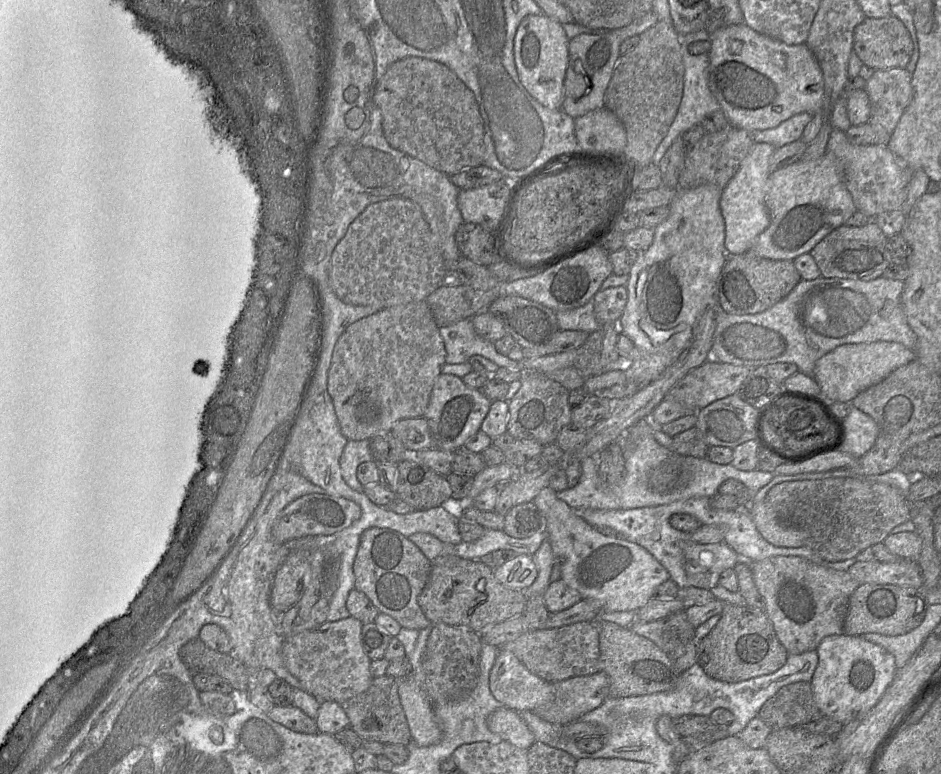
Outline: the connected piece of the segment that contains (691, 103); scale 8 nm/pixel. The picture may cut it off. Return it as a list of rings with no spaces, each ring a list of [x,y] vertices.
[[[693,42],[682,43],[682,56],[683,63],[685,66],[683,96],[677,111],[677,115],[673,123],[671,124],[667,135],[661,141],[652,157],[652,163],[655,165],[659,165],[666,151],[679,135],[682,137],[683,132],[687,131],[688,129],[690,129],[695,125],[699,125],[707,114],[719,111],[721,109],[720,104],[718,103],[717,99],[715,98],[715,96],[713,95],[713,93],[709,88],[708,83],[708,71],[710,65],[709,54],[704,53],[694,55],[690,53],[689,45],[691,43]]]

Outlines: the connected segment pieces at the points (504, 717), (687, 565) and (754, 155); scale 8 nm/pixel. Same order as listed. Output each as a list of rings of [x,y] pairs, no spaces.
[[[497,708],[487,717],[486,723],[491,732],[516,747],[528,749],[535,742],[534,734],[520,715],[512,709]]]
[[[642,507],[627,510],[574,509],[577,515],[600,533],[636,543],[651,553],[668,571],[680,590],[697,587],[711,590],[719,585],[719,577],[726,569],[734,569],[743,560],[724,541],[700,544],[691,539],[692,533],[673,528],[669,519],[674,514],[683,514],[683,507]]]
[[[753,142],[739,169],[722,190],[719,206],[725,222],[727,256],[748,251],[757,236],[770,224],[765,199],[771,173],[769,161],[775,149],[776,147],[769,143]]]

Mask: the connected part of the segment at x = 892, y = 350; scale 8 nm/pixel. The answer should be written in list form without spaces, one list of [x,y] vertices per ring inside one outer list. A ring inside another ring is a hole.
[[[897,342],[843,344],[817,360],[812,376],[820,387],[820,396],[829,402],[851,403],[860,392],[878,384],[894,370],[914,359],[914,351]]]

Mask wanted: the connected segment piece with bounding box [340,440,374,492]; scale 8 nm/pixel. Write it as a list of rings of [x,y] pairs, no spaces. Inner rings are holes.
[[[348,440],[340,457],[340,468],[344,481],[354,490],[361,492],[364,486],[357,478],[357,468],[361,463],[373,461],[370,449],[370,440]]]

